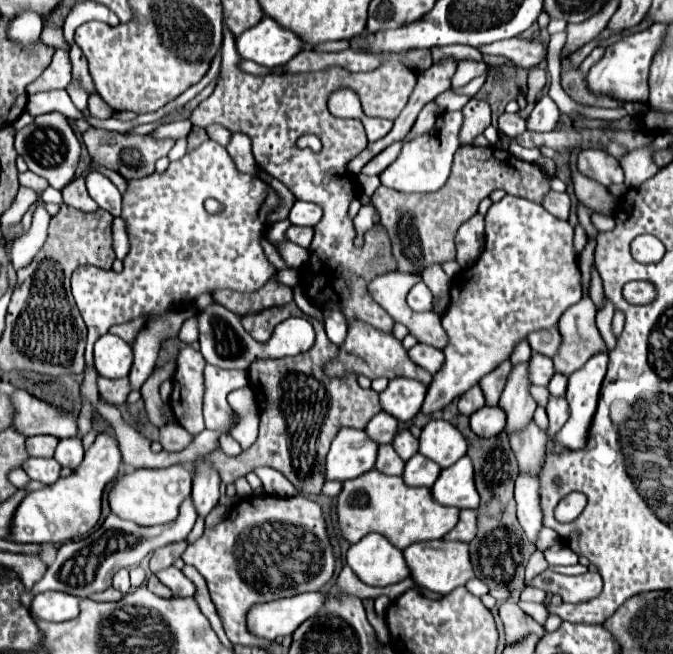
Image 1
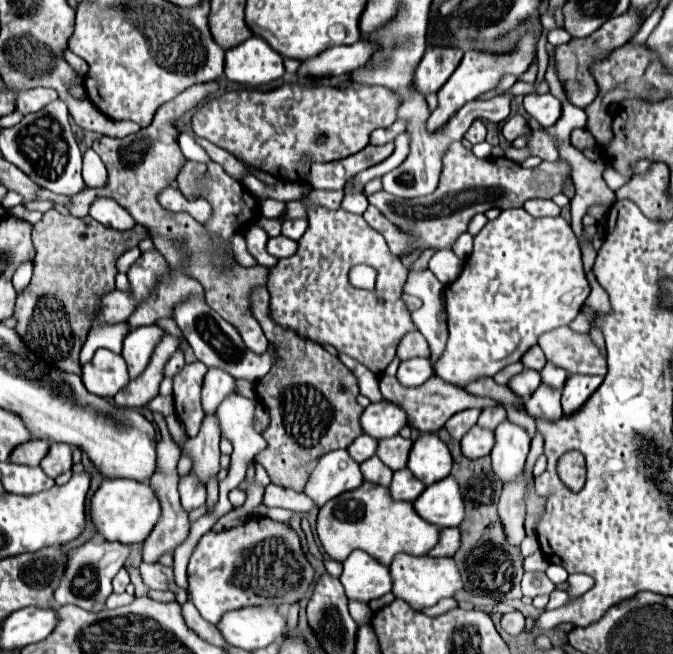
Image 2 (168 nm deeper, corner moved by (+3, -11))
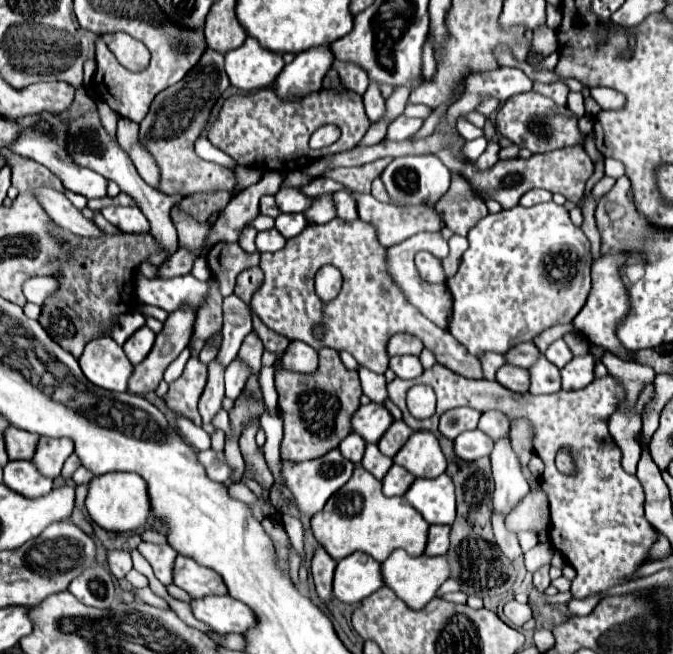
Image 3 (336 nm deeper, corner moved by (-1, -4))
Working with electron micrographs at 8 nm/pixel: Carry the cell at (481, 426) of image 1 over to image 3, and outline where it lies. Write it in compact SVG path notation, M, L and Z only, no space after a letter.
M479 429L459 435L453 443L455 443L455 455L463 461L475 461L479 457L489 455L493 449L493 441L485 437L485 433L479 433Z

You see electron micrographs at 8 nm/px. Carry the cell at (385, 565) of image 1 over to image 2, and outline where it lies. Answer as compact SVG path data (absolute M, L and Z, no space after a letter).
M355 550L343 562L341 584L349 600L371 602L393 590L393 578L389 566L379 564L363 550Z

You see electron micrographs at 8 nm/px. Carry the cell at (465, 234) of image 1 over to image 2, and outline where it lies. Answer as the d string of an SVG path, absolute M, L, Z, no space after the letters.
M465 232L465 234L461 234L461 236L457 238L453 252L455 252L461 260L467 260L467 256L471 254L471 250L473 250L473 236L471 236L469 232Z

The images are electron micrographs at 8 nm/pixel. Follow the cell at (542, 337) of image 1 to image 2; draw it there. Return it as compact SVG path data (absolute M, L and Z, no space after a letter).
M533 346L525 352L525 356L521 358L521 362L525 364L525 368L531 368L531 370L541 370L545 366L545 356L543 356L543 350L539 346Z

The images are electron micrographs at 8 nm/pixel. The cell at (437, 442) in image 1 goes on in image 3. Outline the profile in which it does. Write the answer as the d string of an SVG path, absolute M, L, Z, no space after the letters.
M429 431L413 433L407 443L397 451L393 461L405 467L415 477L437 477L447 467L439 441Z

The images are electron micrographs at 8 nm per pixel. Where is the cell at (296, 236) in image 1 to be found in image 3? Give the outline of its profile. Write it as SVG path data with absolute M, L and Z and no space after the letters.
M277 229L259 231L259 233L257 233L257 239L255 239L255 245L257 245L257 251L259 251L259 253L265 253L265 251L279 251L279 249L283 249L285 243L287 243L285 237L283 237Z

